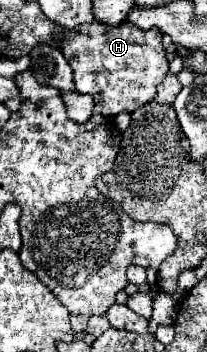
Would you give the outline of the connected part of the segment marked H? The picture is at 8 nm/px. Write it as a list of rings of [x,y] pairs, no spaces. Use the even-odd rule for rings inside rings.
[[[100,22],[94,24],[82,24],[82,28],[70,30],[70,42],[62,44],[60,48],[70,62],[74,70],[74,84],[76,92],[94,96],[94,114],[114,118],[120,112],[134,112],[148,104],[156,96],[156,86],[164,80],[168,74],[168,60],[166,60],[166,48],[162,44],[162,32],[160,30],[142,30],[130,22],[120,26],[106,26]]]

